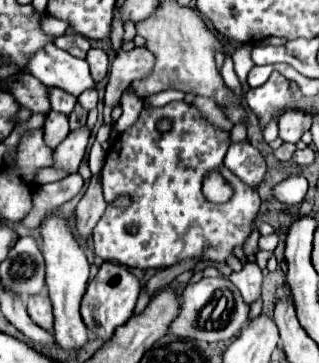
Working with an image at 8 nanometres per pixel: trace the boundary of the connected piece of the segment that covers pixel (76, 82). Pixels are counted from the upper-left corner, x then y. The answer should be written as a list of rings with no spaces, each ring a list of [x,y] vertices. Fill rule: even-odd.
[[[52,42],[34,52],[28,64],[28,74],[36,76],[46,86],[62,88],[74,96],[96,86],[90,76],[88,62],[56,48]]]

